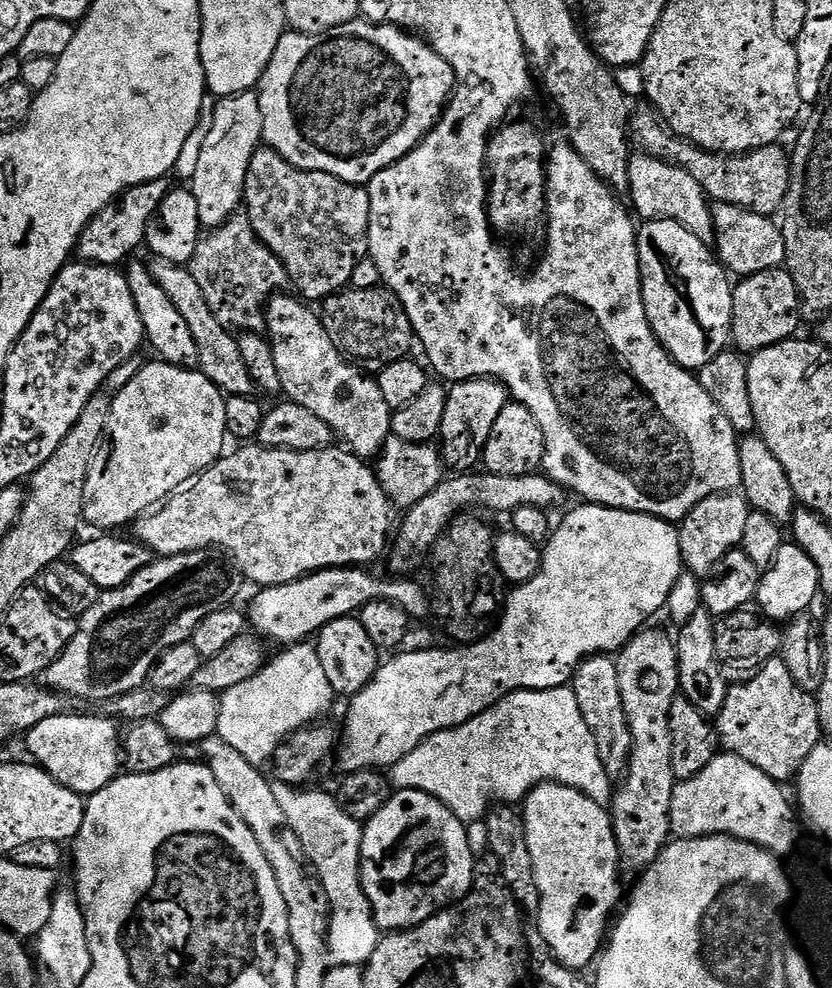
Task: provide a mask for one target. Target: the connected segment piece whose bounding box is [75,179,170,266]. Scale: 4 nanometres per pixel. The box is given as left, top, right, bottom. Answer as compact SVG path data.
M167 179L151 180L150 182L142 182L138 186L126 189L123 196L105 206L87 224L80 236L79 244L76 245L75 255L81 261L90 264L103 264L105 266L123 265L129 259L127 256L139 244L141 247L147 241L150 222L162 202L162 198L166 198L166 194L170 190L170 184L168 183Z

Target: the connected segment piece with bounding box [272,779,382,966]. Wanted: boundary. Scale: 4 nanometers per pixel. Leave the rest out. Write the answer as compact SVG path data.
M278 779L272 780L272 789L274 798L278 798L278 806L282 806L285 825L289 829L292 827L293 834L300 839L307 863L320 877L326 898L330 898L332 925L328 928L328 954L331 963L367 964L370 954L374 954L380 945L382 932L377 927L360 877L360 847L364 837L361 821L350 818L333 793L331 796L328 792L304 792L308 790L284 784Z

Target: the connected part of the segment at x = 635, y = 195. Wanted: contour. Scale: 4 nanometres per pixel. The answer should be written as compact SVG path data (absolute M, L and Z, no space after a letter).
M651 154L633 155L628 189L630 197L632 196L631 207L641 221L673 220L686 226L686 230L690 230L690 234L694 234L699 240L715 241L713 205L703 186L694 182L694 178L690 178L690 174L684 168L679 168L677 164L669 164L667 160L659 160Z

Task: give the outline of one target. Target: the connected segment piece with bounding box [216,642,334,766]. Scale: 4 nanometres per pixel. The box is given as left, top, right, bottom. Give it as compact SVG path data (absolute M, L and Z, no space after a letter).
M301 642L283 649L281 656L271 657L264 668L246 682L226 690L220 696L220 713L216 735L221 736L229 746L234 746L246 762L264 766L272 759L272 753L285 738L297 732L299 728L309 727L321 719L320 716L334 701L334 693L330 686L330 678L326 678L326 670L322 670L322 662L318 662L318 654L311 643Z

